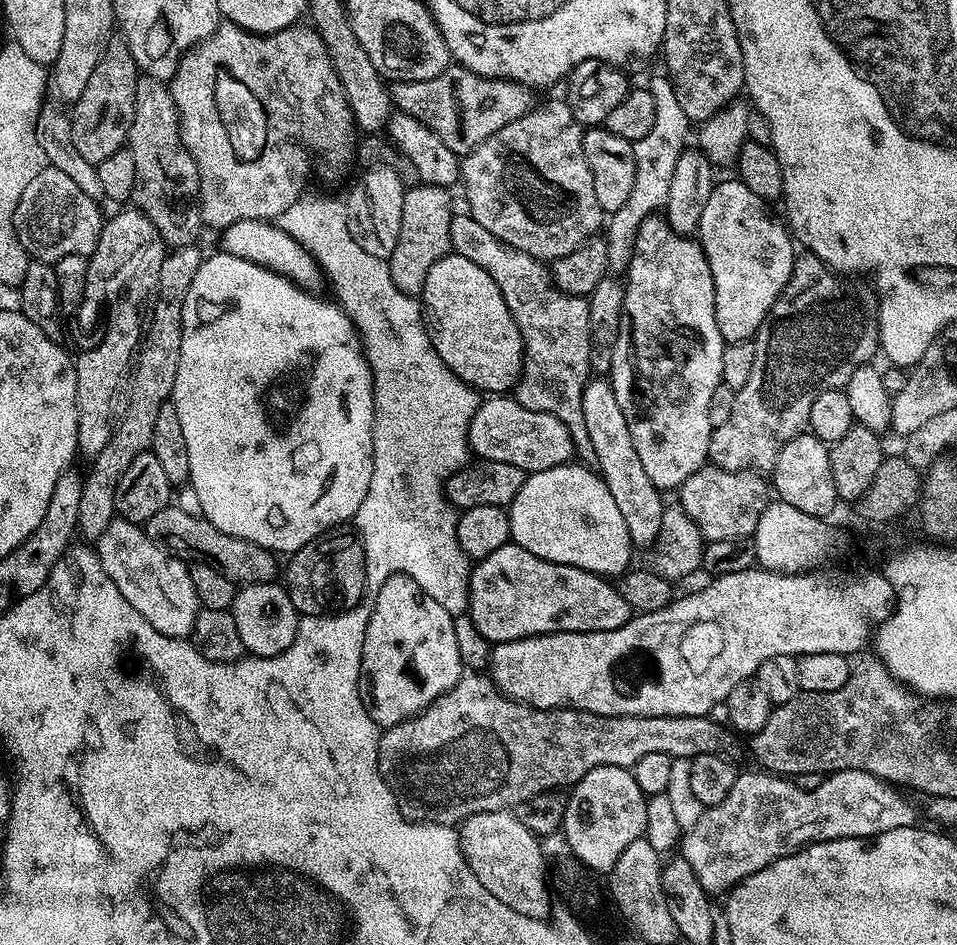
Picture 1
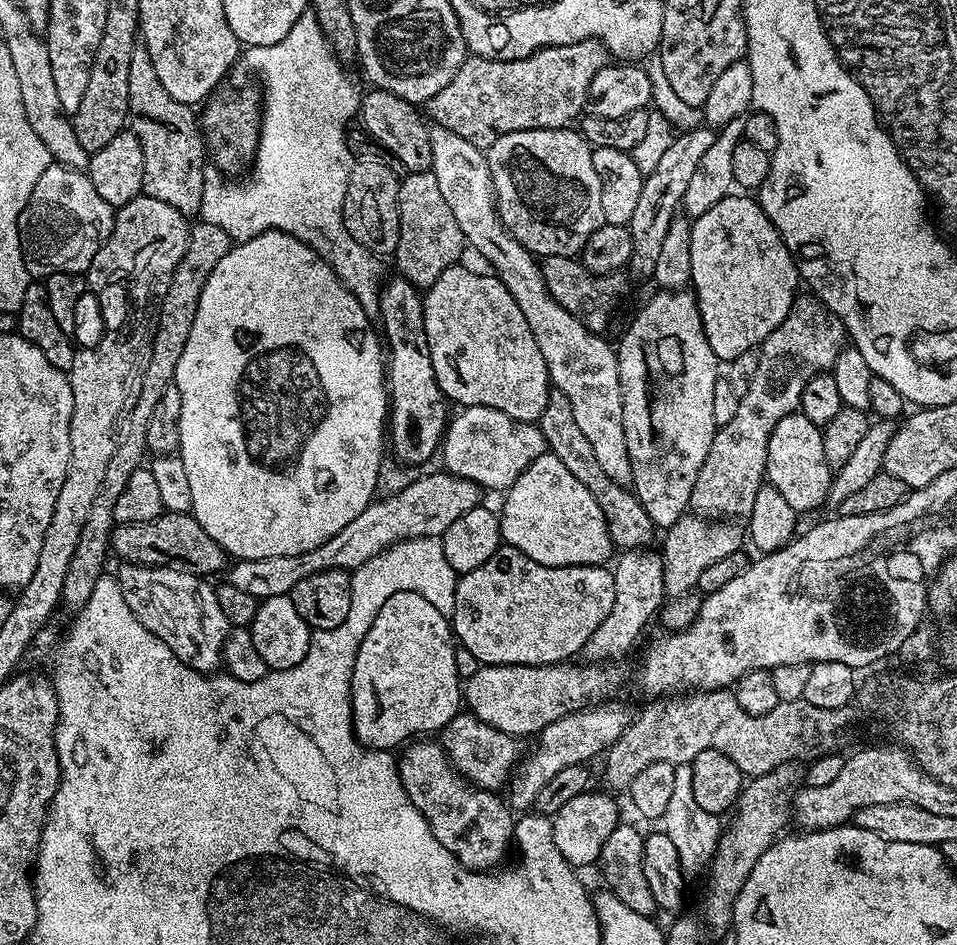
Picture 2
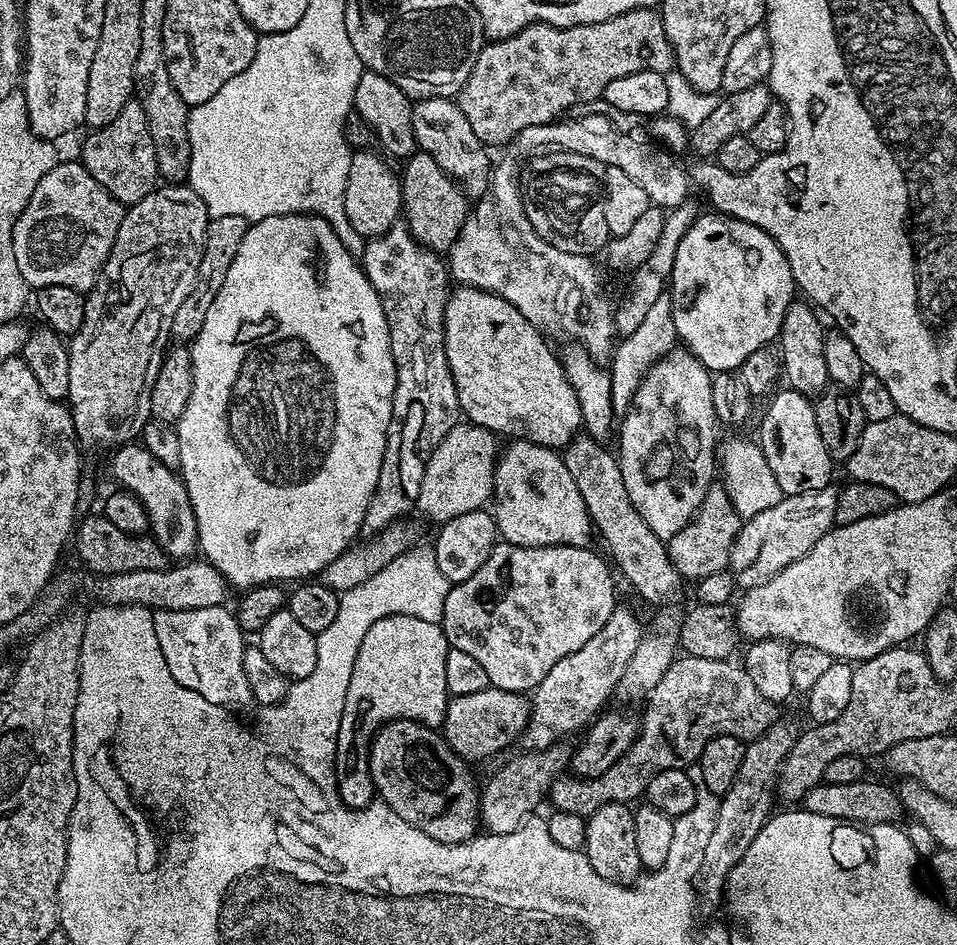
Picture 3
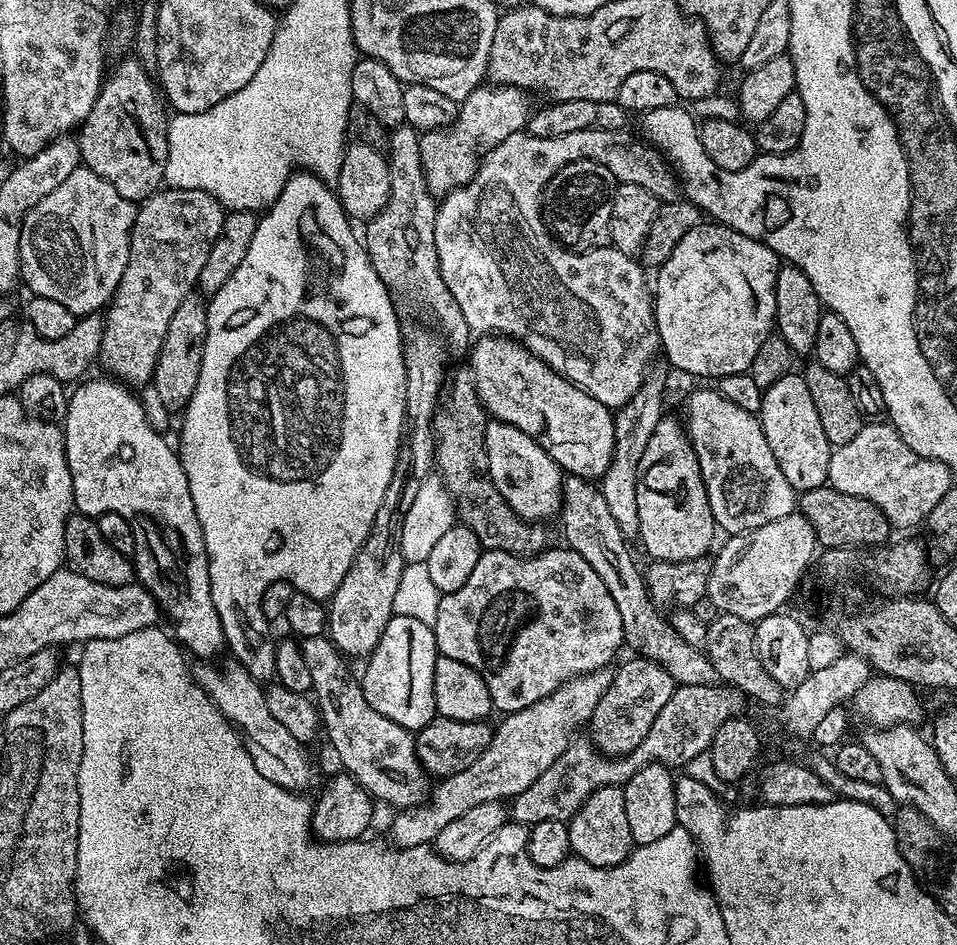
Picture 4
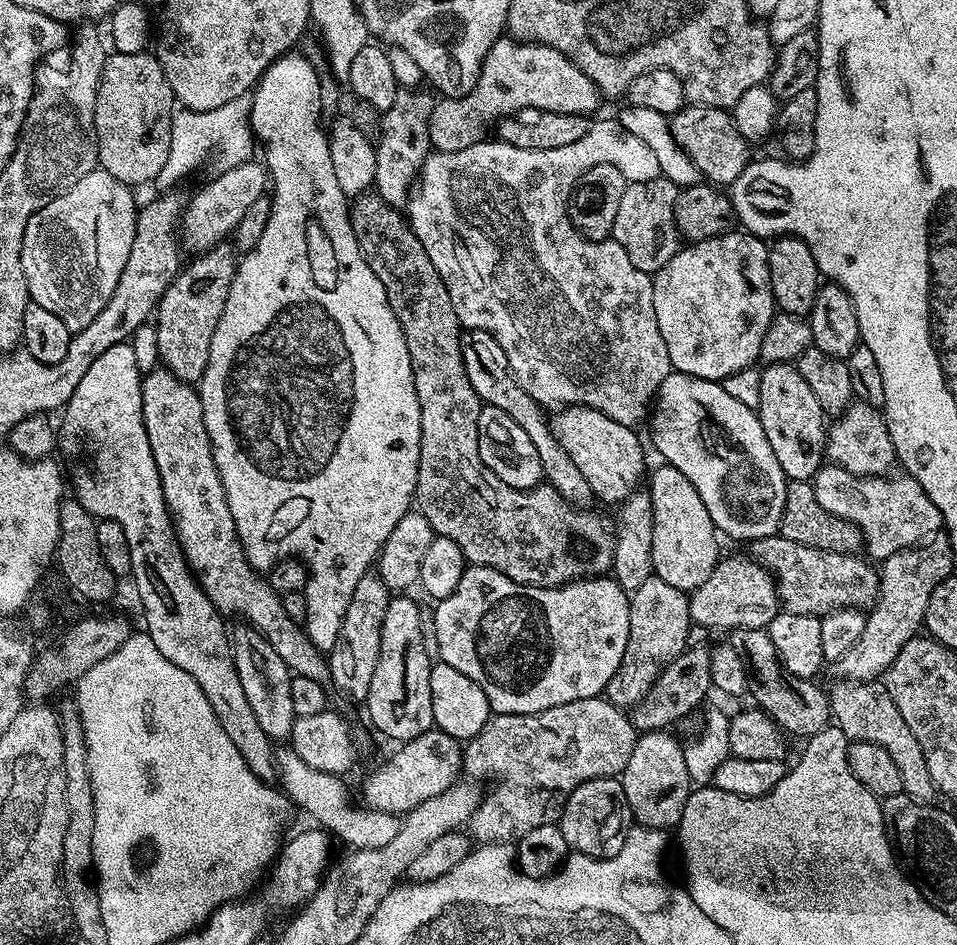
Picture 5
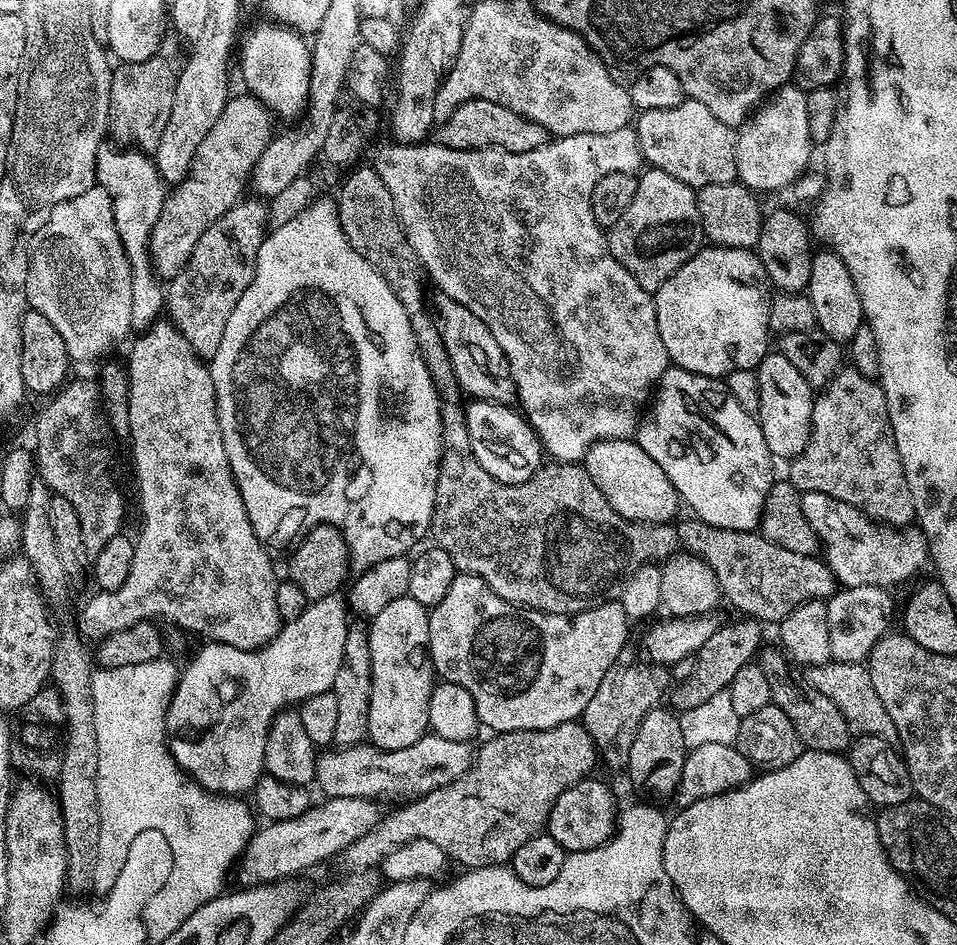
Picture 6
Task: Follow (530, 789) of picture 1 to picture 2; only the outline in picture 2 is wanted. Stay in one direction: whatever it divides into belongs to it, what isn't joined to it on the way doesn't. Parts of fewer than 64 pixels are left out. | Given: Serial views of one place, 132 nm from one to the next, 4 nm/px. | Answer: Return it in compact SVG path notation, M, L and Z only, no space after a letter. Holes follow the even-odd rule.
M471 714L456 715L448 727L443 729L442 743L448 763L468 781L469 785L478 788L503 789L522 759L521 741L517 737L502 734L502 730L486 726L486 722Z

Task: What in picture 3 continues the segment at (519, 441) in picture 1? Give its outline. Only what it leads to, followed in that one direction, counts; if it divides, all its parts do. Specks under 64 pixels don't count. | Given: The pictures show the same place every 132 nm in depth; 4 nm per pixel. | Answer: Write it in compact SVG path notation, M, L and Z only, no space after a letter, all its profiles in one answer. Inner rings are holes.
M457 422L426 462L422 490L416 499L418 512L439 526L450 522L450 518L458 518L458 514L484 508L494 496L496 462L501 451L502 444L495 432L477 424Z

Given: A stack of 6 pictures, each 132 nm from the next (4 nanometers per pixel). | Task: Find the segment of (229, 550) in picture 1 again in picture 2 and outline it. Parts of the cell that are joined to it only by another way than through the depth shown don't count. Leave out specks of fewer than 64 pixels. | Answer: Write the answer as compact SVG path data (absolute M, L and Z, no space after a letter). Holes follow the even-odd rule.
M161 512L158 518L150 522L134 522L133 524L117 524L112 529L111 551L116 552L124 562L159 566L161 568L177 568L195 576L212 578L215 572L223 573L226 568L226 554L191 514L183 512Z

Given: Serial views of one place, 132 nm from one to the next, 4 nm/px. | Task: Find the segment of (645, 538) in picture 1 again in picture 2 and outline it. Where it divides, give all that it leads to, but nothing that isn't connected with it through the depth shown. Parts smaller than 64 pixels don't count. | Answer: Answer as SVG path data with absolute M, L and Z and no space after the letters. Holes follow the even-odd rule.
M432 124L428 133L432 155L430 170L434 178L438 178L438 190L442 193L442 198L446 198L446 206L450 206L454 218L458 221L458 230L462 230L465 245L469 249L473 248L482 259L492 263L491 271L500 277L506 290L510 290L514 302L518 302L518 310L526 314L527 328L534 334L534 342L538 342L538 350L542 350L542 358L546 358L546 370L551 387L555 391L566 394L570 402L570 410L574 410L574 422L578 422L582 434L594 449L594 459L597 460L598 466L602 466L602 470L610 478L614 478L614 482L625 486L631 485L632 467L630 454L626 450L626 430L622 426L622 386L616 361L617 349L613 345L611 348L604 341L605 337L601 333L591 332L581 320L574 318L574 314L570 314L570 310L563 308L551 296L537 257L528 252L526 246L519 244L500 221L485 149L474 146L474 142L466 142L466 138L454 134L454 130L446 130L437 124Z

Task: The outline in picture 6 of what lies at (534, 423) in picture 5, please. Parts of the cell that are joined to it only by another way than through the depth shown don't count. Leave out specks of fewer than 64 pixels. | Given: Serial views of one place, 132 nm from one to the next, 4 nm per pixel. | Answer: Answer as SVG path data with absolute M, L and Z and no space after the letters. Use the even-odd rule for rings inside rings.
M437 291L434 315L440 326L442 342L446 346L446 354L450 358L450 366L454 370L459 391L469 392L472 400L489 400L495 404L509 406L517 403L514 378L510 374L510 366L506 362L506 354L502 354L502 346L498 346L498 338L490 334L490 326L466 310L462 302L454 302L447 294Z

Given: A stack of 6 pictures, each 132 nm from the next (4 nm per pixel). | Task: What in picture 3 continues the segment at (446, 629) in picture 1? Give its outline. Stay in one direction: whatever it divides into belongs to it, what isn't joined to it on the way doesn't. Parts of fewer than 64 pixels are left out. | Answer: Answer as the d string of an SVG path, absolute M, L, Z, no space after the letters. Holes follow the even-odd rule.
M394 612L386 618L378 618L366 630L362 646L358 646L358 658L354 658L354 674L350 674L350 686L346 690L346 706L342 706L342 718L338 726L338 738L334 749L334 774L340 801L347 808L365 808L377 795L372 784L368 750L376 731L391 720L413 720L427 728L439 729L446 718L450 693L446 684L446 656L448 639L440 624L424 622L406 612Z

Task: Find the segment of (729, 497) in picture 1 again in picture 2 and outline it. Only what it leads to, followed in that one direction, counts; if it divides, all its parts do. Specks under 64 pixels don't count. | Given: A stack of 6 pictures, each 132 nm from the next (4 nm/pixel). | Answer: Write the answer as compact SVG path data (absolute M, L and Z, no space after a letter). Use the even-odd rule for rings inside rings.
M685 514L663 533L664 548L664 591L669 597L685 596L696 588L702 570L707 570L713 562L726 558L726 554L741 551L746 544L746 528L743 523L732 518L701 518L695 514Z

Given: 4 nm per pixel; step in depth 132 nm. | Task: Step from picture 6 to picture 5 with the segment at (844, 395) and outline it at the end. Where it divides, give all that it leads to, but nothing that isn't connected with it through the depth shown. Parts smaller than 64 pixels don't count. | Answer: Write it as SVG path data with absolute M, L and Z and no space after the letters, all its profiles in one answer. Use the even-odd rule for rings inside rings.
M859 402L849 404L845 412L827 425L824 454L831 463L858 477L891 473L897 463L894 442L883 411Z

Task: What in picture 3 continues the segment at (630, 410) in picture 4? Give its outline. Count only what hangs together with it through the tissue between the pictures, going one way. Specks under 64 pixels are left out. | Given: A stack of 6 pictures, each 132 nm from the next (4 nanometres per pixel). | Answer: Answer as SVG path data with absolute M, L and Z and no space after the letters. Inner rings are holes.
M665 294L658 298L654 306L647 311L646 318L640 323L638 330L623 337L615 345L614 353L610 358L610 394L612 395L613 413L623 414L631 409L644 375L665 352L671 352L677 342L678 337L674 330L674 318L672 317L672 297Z

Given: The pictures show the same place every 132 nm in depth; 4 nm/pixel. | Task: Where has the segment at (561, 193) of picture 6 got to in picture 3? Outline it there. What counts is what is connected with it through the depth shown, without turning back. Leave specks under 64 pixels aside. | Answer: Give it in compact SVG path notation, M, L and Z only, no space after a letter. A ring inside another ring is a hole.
M599 111L592 112L589 116L575 116L542 126L526 126L526 130L516 135L515 147L520 147L527 154L537 150L559 150L594 158L600 164L630 174L630 178L634 178L634 182L642 186L642 190L646 190L649 201L665 210L676 208L689 199L689 173L686 168L684 172L682 165L676 164L677 157L671 151L665 150L651 139L639 140L632 136L636 134L631 131L618 130ZM572 118L573 120L568 120ZM504 160L497 168L495 165L491 169L488 189L471 205L462 230L446 256L446 267L457 285L493 292L496 296L506 298L506 302L510 302L510 306L514 306L522 318L526 318L541 332L549 337L569 336L569 341L579 344L598 362L604 362L614 352L618 333L613 316L614 304L604 297L604 284L600 281L596 262L591 256L566 254L566 250L550 246L550 242L546 242L546 238L542 238L534 226L530 226L530 218L526 218L520 197L518 164L516 168L512 160Z

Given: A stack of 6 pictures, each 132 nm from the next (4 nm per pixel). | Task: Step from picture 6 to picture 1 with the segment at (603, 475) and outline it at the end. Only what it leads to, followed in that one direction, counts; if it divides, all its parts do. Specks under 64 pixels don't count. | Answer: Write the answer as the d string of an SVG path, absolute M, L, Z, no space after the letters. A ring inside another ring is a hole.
M455 254L443 256L434 262L419 299L422 301L422 315L428 327L430 342L434 350L438 350L438 358L446 362L454 375L481 394L508 394L515 389L524 365L524 343L514 318L508 312L506 298L502 298L502 290L494 286L494 278L490 278L482 266L474 266L470 258Z

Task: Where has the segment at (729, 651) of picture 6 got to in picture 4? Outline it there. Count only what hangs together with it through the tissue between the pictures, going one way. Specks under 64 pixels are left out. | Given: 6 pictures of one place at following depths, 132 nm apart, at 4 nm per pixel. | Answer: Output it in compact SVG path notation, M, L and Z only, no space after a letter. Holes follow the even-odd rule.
M632 659L636 660L628 660L612 672L610 686L606 694L602 694L602 702L598 702L590 721L590 739L596 745L596 751L604 756L625 756L637 748L642 738L650 734L654 718L658 718L662 706L670 702L678 686L675 678L653 660Z

